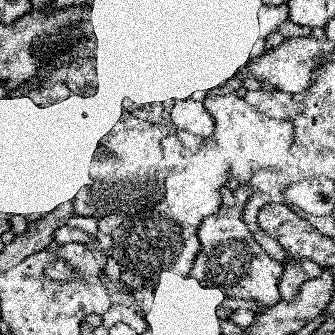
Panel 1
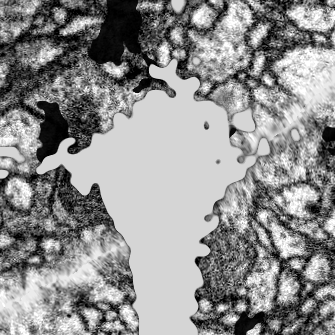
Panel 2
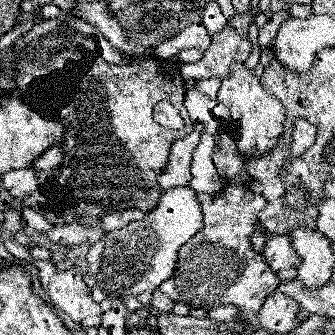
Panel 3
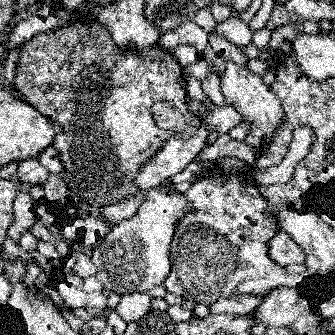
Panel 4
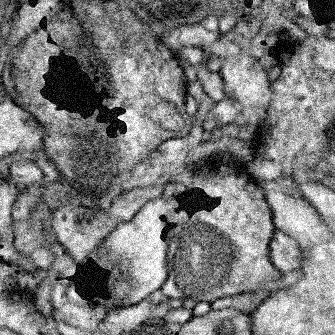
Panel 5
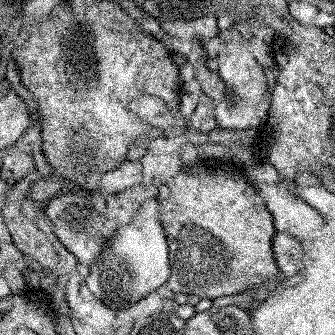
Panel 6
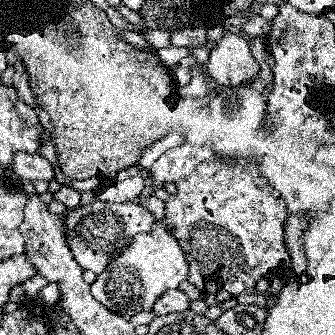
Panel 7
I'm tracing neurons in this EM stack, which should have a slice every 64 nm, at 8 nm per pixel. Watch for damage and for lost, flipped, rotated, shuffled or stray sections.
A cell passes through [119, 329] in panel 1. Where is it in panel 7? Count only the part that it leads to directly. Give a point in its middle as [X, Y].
[174, 301]

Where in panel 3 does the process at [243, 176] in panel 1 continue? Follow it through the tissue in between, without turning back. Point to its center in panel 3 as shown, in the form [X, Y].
[228, 165]

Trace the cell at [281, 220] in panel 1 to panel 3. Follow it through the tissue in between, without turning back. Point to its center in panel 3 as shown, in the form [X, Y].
[277, 249]

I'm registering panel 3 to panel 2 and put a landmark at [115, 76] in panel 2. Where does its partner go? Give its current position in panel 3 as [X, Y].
[119, 68]

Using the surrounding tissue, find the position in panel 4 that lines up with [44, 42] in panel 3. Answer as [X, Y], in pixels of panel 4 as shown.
[41, 49]

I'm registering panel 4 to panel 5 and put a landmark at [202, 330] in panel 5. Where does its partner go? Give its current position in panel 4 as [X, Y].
[202, 332]

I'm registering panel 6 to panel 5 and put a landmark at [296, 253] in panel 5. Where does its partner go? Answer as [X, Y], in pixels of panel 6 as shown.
[300, 255]

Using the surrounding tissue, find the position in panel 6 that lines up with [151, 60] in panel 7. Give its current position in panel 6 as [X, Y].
[164, 49]

